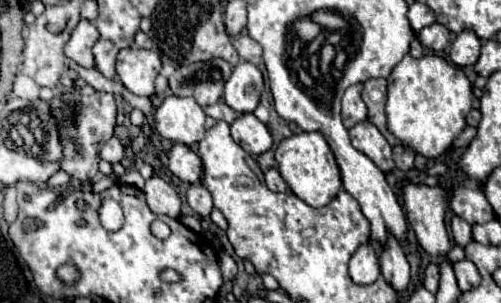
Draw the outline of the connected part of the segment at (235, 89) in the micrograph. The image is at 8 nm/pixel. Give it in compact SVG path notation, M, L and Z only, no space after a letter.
M240 62L234 68L230 80L226 82L224 102L236 112L254 112L260 102L262 90L264 90L262 72L250 62Z

